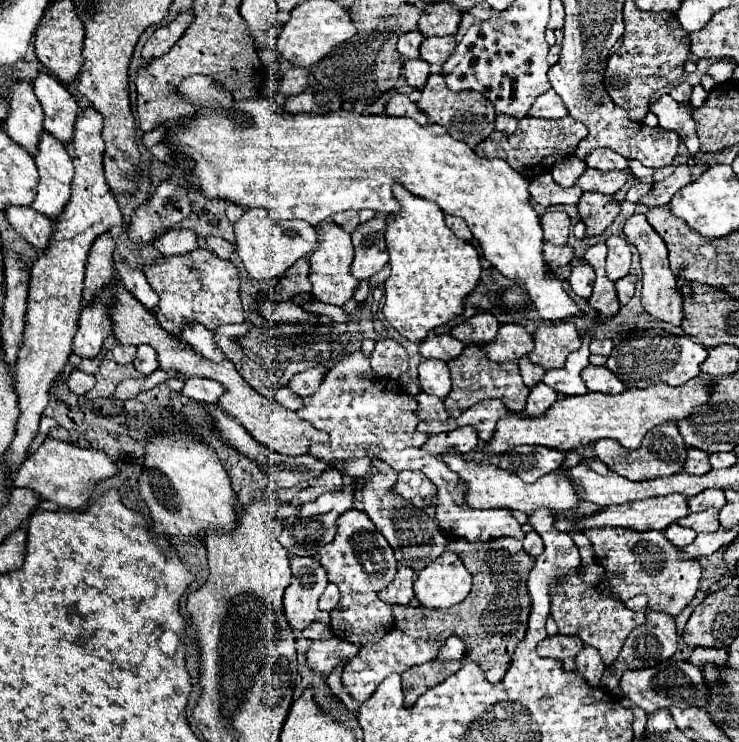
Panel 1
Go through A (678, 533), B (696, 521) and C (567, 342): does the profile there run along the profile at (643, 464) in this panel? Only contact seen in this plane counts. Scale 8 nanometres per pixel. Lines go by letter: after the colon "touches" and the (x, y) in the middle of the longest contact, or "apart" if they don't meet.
A: apart
B: apart
C: apart

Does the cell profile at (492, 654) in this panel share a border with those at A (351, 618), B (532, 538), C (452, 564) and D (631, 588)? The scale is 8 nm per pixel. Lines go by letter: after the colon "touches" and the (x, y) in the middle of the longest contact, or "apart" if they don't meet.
A: touches (392, 616)
B: touches (527, 551)
C: touches (468, 592)
D: apart

